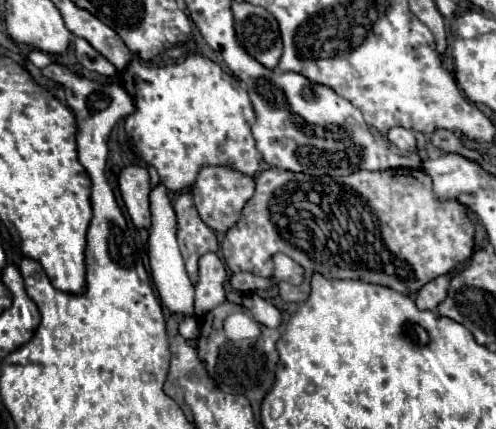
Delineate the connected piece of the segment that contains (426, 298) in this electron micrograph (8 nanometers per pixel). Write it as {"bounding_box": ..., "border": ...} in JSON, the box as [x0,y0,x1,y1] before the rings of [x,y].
{"bounding_box":[416,276,450,310],"border":[[[438,276],[434,280],[430,280],[428,284],[424,284],[418,292],[416,292],[416,306],[420,310],[436,310],[436,306],[440,304],[440,300],[444,300],[446,290],[450,284],[450,276]]]}

